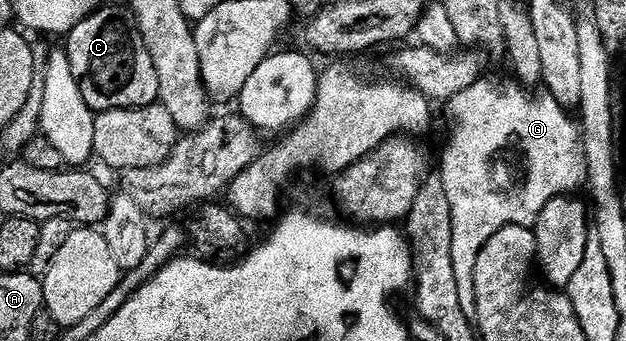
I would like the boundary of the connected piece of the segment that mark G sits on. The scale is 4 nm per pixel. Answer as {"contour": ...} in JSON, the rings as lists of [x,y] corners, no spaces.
{"contour":[[[479,81],[476,85],[464,89],[464,93],[456,93],[456,97],[449,99],[450,140],[446,143],[446,152],[442,155],[442,168],[440,168],[440,174],[444,181],[444,193],[448,193],[448,205],[452,205],[452,269],[456,272],[456,285],[460,289],[460,309],[464,309],[464,317],[468,317],[472,321],[476,320],[476,281],[474,278],[476,277],[476,257],[480,257],[480,249],[484,249],[484,245],[488,245],[488,241],[496,233],[500,233],[500,229],[504,229],[508,225],[533,228],[544,205],[548,205],[548,201],[569,196],[571,193],[577,192],[574,190],[581,183],[583,186],[587,182],[582,129],[576,122],[575,116],[574,119],[570,116],[573,114],[567,108],[561,107],[548,93],[534,96],[534,93],[514,81],[509,81],[510,83],[504,84],[503,87],[498,83],[486,82]]]}

